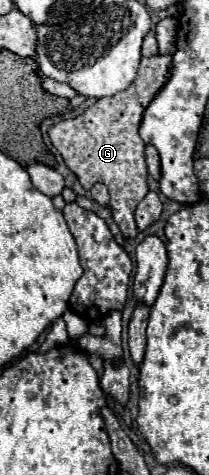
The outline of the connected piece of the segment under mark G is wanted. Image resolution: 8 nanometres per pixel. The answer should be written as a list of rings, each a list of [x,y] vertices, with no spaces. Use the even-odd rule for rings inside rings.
[[[152,55],[140,59],[140,69],[134,83],[112,97],[104,97],[94,101],[82,115],[74,119],[64,119],[50,125],[48,135],[52,145],[62,155],[66,167],[78,177],[80,185],[104,183],[110,191],[110,211],[114,221],[118,223],[124,237],[134,239],[138,235],[134,223],[134,209],[148,193],[148,173],[144,161],[144,141],[138,135],[138,125],[142,119],[142,111],[152,101],[152,97],[162,89],[168,79],[168,69],[172,63],[172,55]]]

